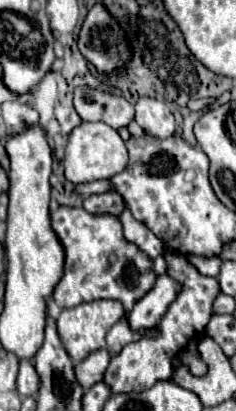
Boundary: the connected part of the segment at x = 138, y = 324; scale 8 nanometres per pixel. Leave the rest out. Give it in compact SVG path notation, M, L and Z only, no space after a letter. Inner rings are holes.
M169 274L159 276L153 290L145 298L141 298L131 310L131 314L127 316L131 328L139 330L139 328L151 328L159 324L163 314L171 306L171 302L177 298L179 290L181 286L179 282L175 282L175 278L171 278Z

